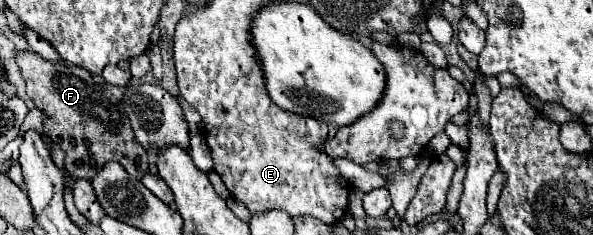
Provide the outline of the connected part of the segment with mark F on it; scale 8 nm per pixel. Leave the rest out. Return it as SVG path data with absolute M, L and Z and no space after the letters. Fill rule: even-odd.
M20 50L16 54L16 62L26 82L28 100L46 114L46 120L42 122L44 134L66 152L64 172L68 176L92 180L92 176L110 160L120 162L134 178L148 172L148 154L134 140L130 122L122 112L122 104L120 100L116 102L108 86L96 84L92 74L80 66L54 64L36 52Z

